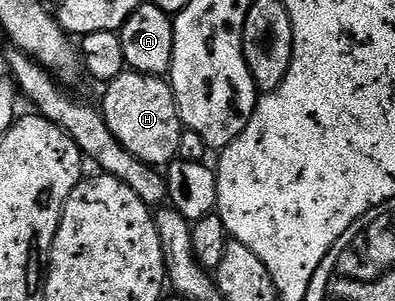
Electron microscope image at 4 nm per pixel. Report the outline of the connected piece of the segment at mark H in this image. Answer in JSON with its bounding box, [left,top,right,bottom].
[99,71,181,167]

